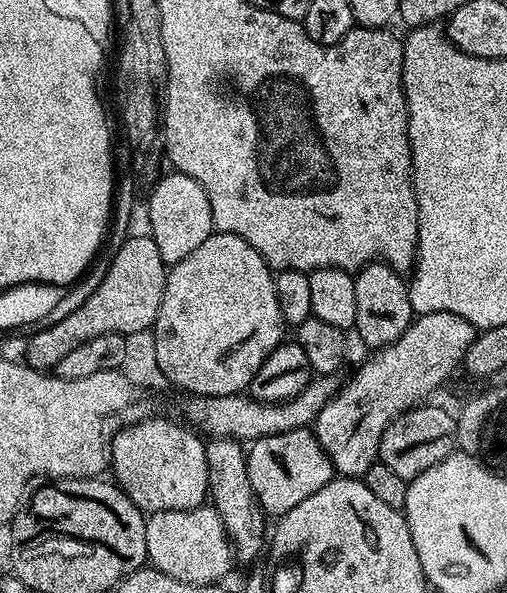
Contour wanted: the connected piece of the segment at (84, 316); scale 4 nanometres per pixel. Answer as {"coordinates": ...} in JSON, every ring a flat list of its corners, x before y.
{"coordinates":[[151,236,125,238,124,245,111,255,106,276,102,276,102,284,98,284,94,296,90,296,86,304,74,308,66,320,58,320,58,324,50,324,50,328,33,329,24,346,23,361,35,370,52,372,58,360,63,360,72,349,86,344,86,340,94,340,94,336,133,336,143,330,144,333,151,331,162,304,165,277,166,263]]}

